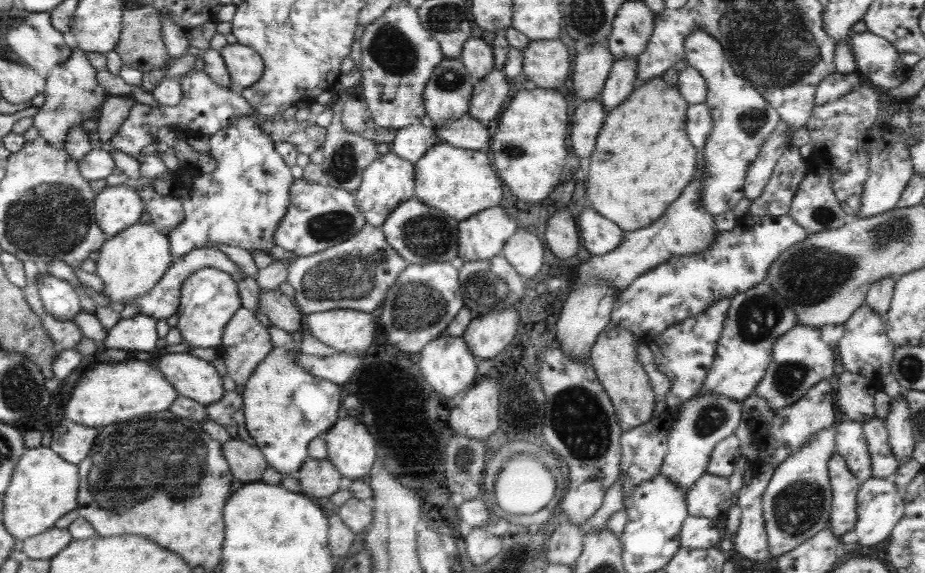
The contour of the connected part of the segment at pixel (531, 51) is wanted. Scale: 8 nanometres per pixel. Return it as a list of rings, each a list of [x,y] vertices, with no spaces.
[[[531,40],[522,50],[523,70],[527,79],[540,88],[556,90],[570,77],[570,53],[568,47],[556,40]]]

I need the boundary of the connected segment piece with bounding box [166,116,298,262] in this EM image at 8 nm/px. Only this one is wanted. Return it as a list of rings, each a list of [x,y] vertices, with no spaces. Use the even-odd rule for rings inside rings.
[[[250,116],[238,118],[228,128],[211,134],[210,143],[209,154],[218,165],[212,172],[202,173],[192,180],[192,186],[188,186],[188,202],[183,206],[184,220],[174,230],[166,232],[170,241],[170,255],[174,258],[172,262],[192,249],[206,247],[208,242],[234,246],[248,252],[266,253],[274,248],[276,226],[280,226],[280,220],[288,212],[290,186],[298,172],[286,164],[276,151],[274,140],[264,130],[260,130],[260,126]]]

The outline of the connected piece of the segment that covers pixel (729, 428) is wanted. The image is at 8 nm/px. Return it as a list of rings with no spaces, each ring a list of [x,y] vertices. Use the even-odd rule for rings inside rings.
[[[712,392],[697,394],[677,408],[675,423],[668,434],[667,453],[661,466],[661,474],[664,474],[670,482],[674,482],[680,490],[684,490],[684,495],[686,495],[688,490],[694,486],[694,482],[707,473],[709,456],[716,444],[734,435],[743,416],[741,403]]]

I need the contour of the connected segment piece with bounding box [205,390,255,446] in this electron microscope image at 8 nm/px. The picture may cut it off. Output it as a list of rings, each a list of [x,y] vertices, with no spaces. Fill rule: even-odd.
[[[225,391],[218,402],[205,405],[207,418],[224,426],[232,439],[255,446],[255,440],[245,427],[245,415],[242,410],[243,396],[237,391]]]

